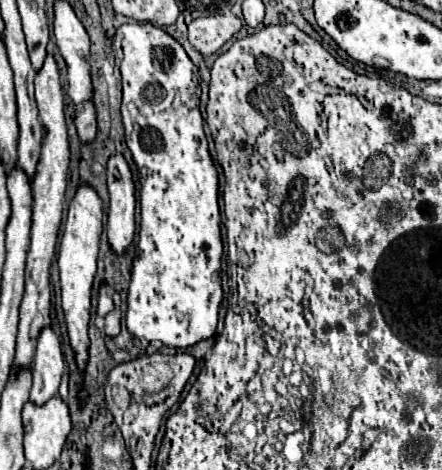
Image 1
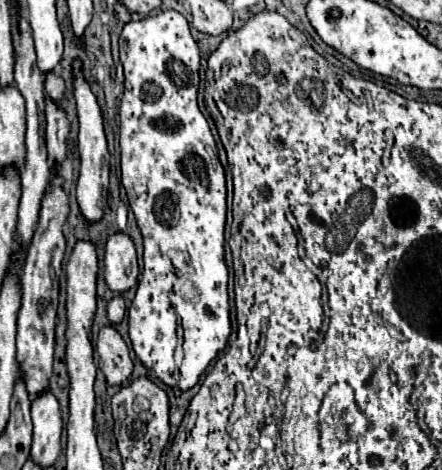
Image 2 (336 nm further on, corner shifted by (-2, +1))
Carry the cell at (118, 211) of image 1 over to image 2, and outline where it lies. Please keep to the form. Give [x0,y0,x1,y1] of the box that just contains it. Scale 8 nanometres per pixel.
[104,233,138,293]

